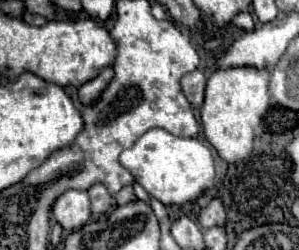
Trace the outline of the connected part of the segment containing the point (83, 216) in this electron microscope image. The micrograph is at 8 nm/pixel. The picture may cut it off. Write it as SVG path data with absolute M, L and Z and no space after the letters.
M66 191L54 201L52 215L66 233L80 229L90 219L90 201L86 191Z

